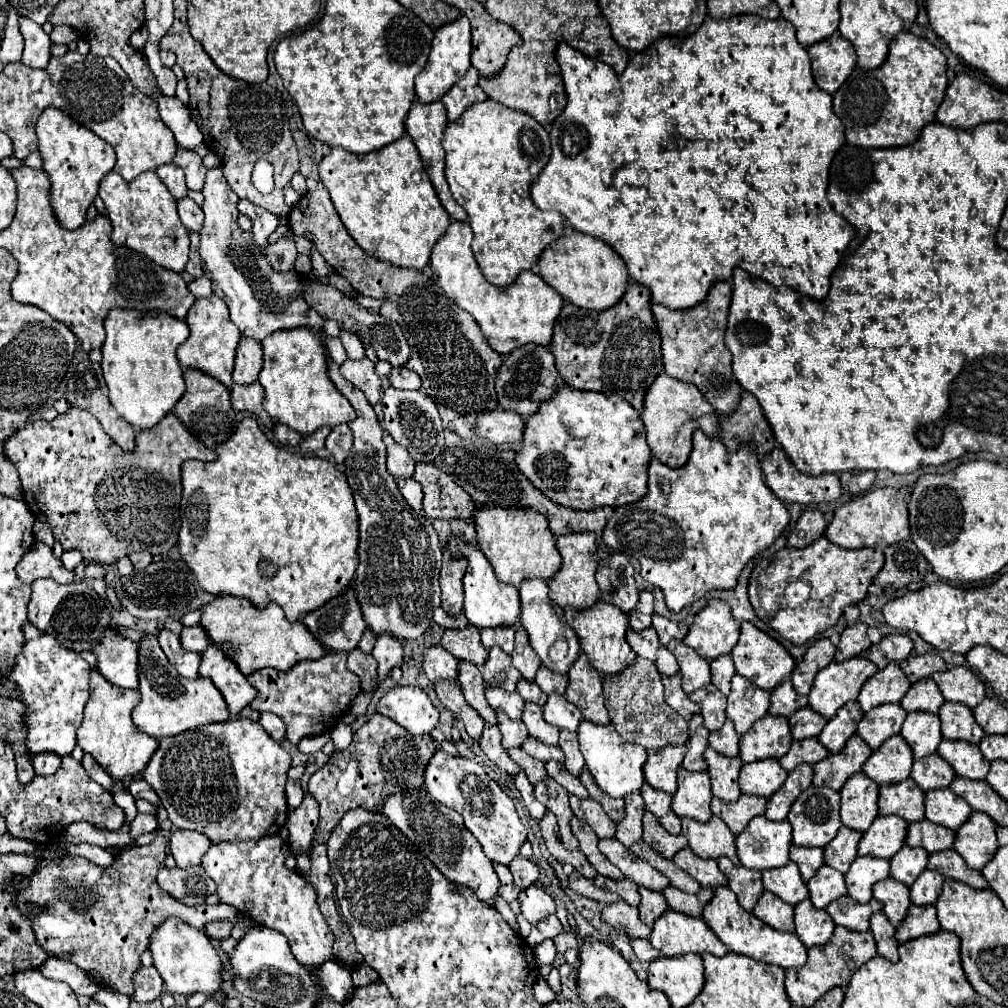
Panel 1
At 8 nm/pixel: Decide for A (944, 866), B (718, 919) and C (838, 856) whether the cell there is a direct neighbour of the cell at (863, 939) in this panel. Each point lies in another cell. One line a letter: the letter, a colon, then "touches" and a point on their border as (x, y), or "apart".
A: apart
B: touches (803, 962)
C: apart

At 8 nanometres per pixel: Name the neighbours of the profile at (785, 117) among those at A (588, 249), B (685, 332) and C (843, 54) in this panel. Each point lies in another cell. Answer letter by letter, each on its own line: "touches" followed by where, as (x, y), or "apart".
A: touches (611, 247)
B: touches (693, 306)
C: touches (812, 74)

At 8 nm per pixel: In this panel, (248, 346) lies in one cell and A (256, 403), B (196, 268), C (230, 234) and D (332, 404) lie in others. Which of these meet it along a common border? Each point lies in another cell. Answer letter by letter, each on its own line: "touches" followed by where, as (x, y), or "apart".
A: touches (245, 384)
B: apart
C: touches (251, 338)
D: touches (262, 361)

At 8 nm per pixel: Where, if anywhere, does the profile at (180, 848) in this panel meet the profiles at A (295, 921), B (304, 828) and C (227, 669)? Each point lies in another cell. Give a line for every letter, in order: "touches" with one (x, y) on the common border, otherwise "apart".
A: touches (204, 853)
B: apart
C: apart

